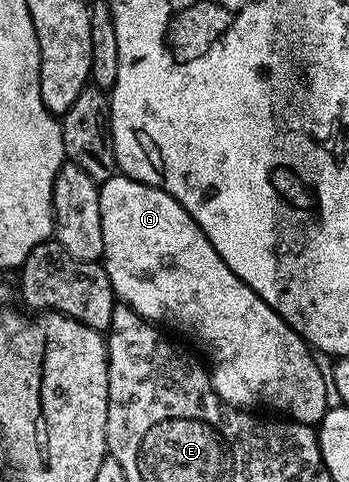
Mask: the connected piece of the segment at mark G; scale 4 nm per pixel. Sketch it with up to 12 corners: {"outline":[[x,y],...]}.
{"outline":[[99,183],[117,299],[227,406],[315,427],[329,379],[165,190]]}

